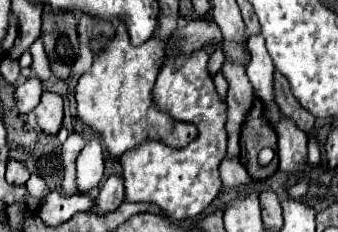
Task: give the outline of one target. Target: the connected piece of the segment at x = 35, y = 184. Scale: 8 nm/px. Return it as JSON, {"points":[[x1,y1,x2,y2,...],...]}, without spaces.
{"points":[[35,173,29,177,29,181,27,181,25,185,27,185,27,191,33,193,33,197,47,195,47,185,45,185,45,181,43,181,39,175,35,175]]}

